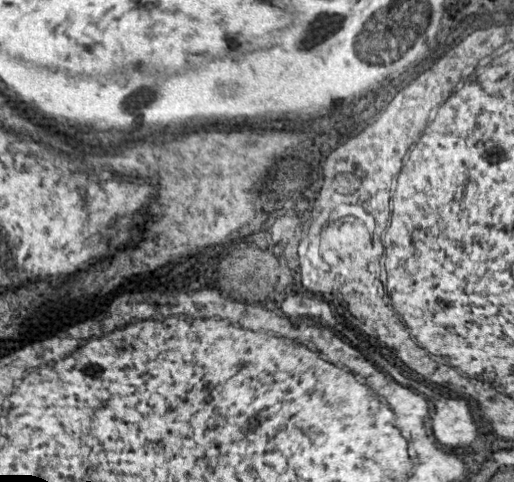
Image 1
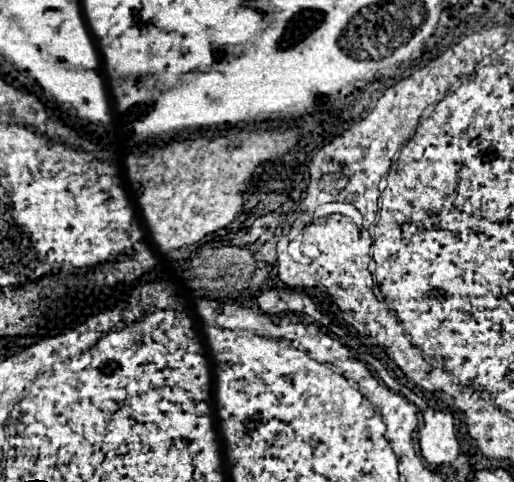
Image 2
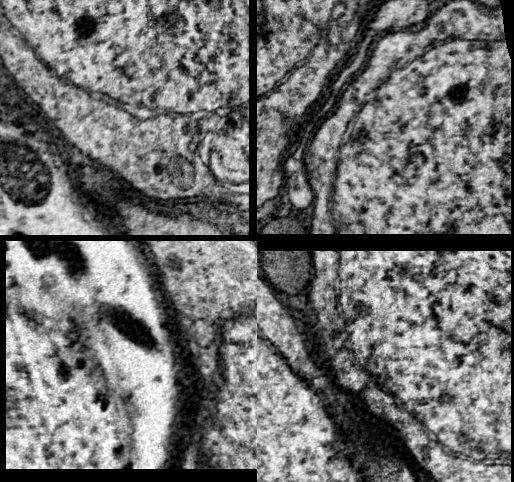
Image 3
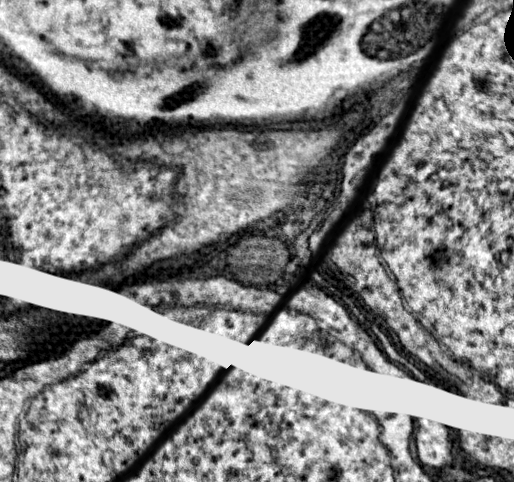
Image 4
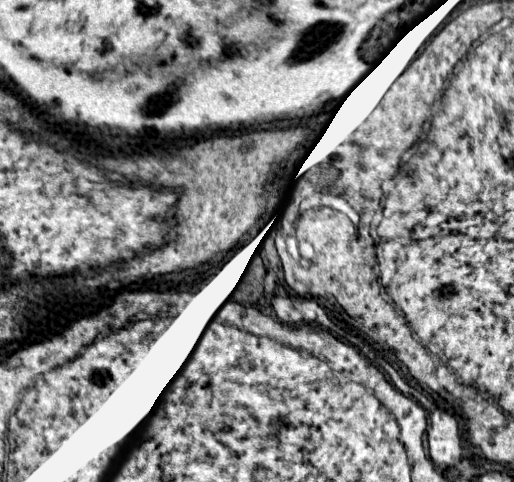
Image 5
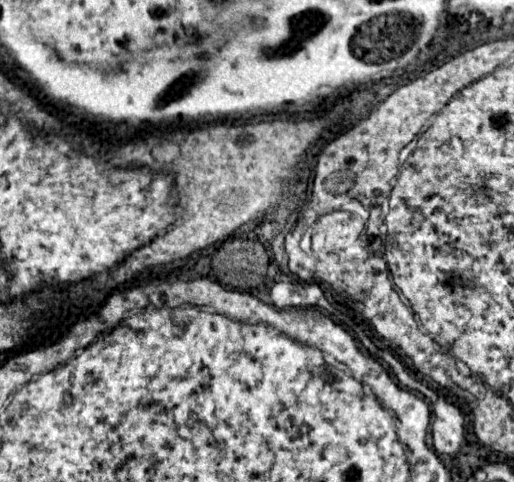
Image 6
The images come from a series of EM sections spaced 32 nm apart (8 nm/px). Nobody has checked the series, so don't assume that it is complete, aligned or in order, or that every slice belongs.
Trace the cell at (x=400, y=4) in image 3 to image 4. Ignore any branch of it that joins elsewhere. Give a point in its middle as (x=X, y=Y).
(x=433, y=442)

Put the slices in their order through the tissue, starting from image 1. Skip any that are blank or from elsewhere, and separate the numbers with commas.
1, 2, 5, 4, 6, 3

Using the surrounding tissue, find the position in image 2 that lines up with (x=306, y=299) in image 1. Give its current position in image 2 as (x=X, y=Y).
(x=285, y=293)

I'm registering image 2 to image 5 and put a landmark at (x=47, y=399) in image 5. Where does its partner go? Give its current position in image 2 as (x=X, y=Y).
(x=52, y=388)

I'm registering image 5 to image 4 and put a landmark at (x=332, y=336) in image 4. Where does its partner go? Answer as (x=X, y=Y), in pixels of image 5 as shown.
(x=344, y=377)

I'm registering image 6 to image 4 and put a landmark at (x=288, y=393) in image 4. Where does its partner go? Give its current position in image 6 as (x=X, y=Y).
(x=307, y=393)

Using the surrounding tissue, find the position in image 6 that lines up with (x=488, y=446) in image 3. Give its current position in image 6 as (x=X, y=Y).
(x=10, y=430)

